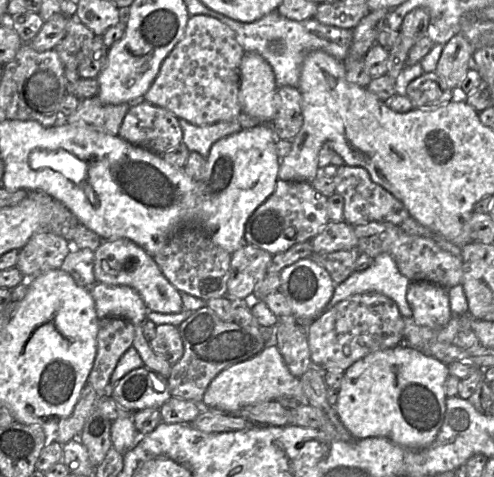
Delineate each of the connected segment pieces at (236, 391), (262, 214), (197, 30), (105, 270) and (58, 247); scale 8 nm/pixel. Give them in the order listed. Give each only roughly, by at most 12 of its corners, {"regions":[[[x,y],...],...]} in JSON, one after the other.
{"regions":[[[278,347],[221,371],[204,407],[237,414],[284,396],[309,403]],[[278,179],[245,242],[276,255],[330,222],[310,182]],[[191,16],[143,100],[194,125],[242,112],[244,54]],[[103,240],[97,282],[132,287],[149,312],[184,310],[181,292],[131,240]],[[38,232],[20,250],[27,278],[60,269],[71,249],[65,238]]]}

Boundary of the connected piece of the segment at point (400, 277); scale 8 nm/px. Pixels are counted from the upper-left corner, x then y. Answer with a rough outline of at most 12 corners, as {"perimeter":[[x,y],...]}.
{"perimeter":[[381,253],[336,285],[325,310],[350,296],[376,292],[412,317],[410,279]]}

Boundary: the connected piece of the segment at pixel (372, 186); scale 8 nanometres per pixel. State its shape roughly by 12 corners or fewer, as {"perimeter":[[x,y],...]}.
{"perimeter":[[342,165],[334,178],[351,225],[410,215],[393,194],[359,166]]}

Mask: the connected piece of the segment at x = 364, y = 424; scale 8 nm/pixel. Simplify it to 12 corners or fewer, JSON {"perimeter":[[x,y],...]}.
{"perimeter":[[400,344],[348,367],[355,439],[421,449],[444,422],[447,364]]}

